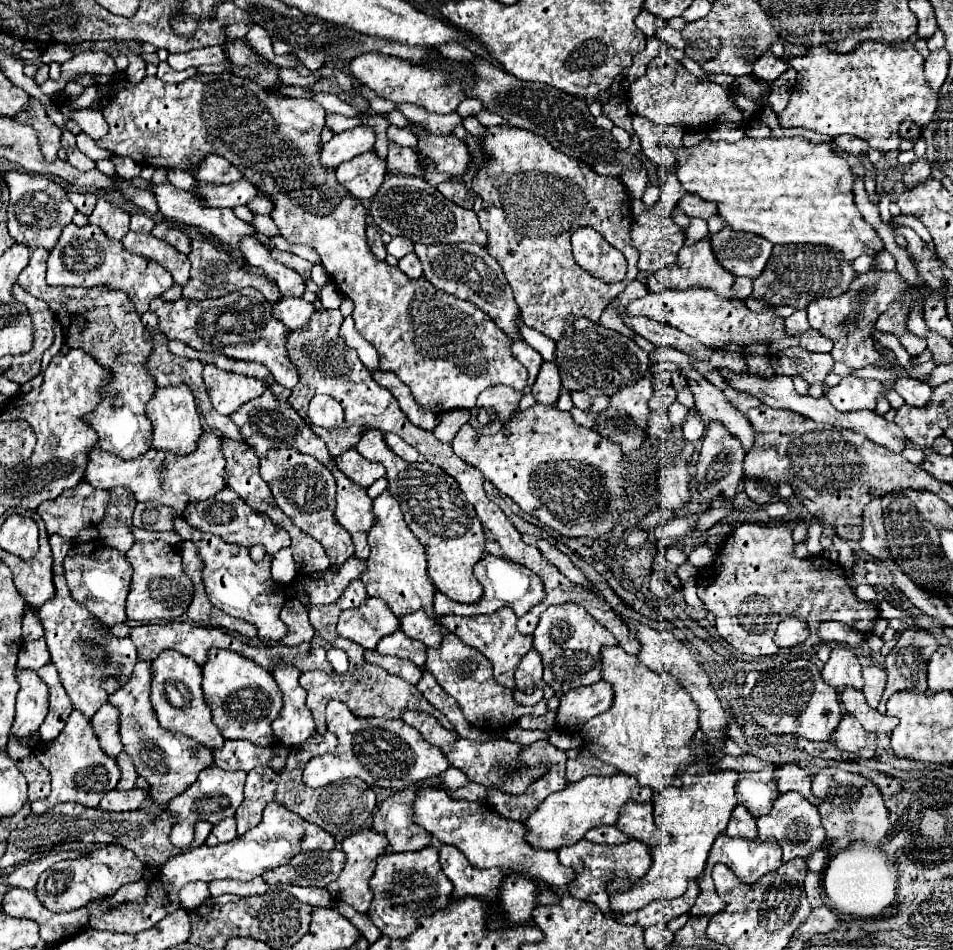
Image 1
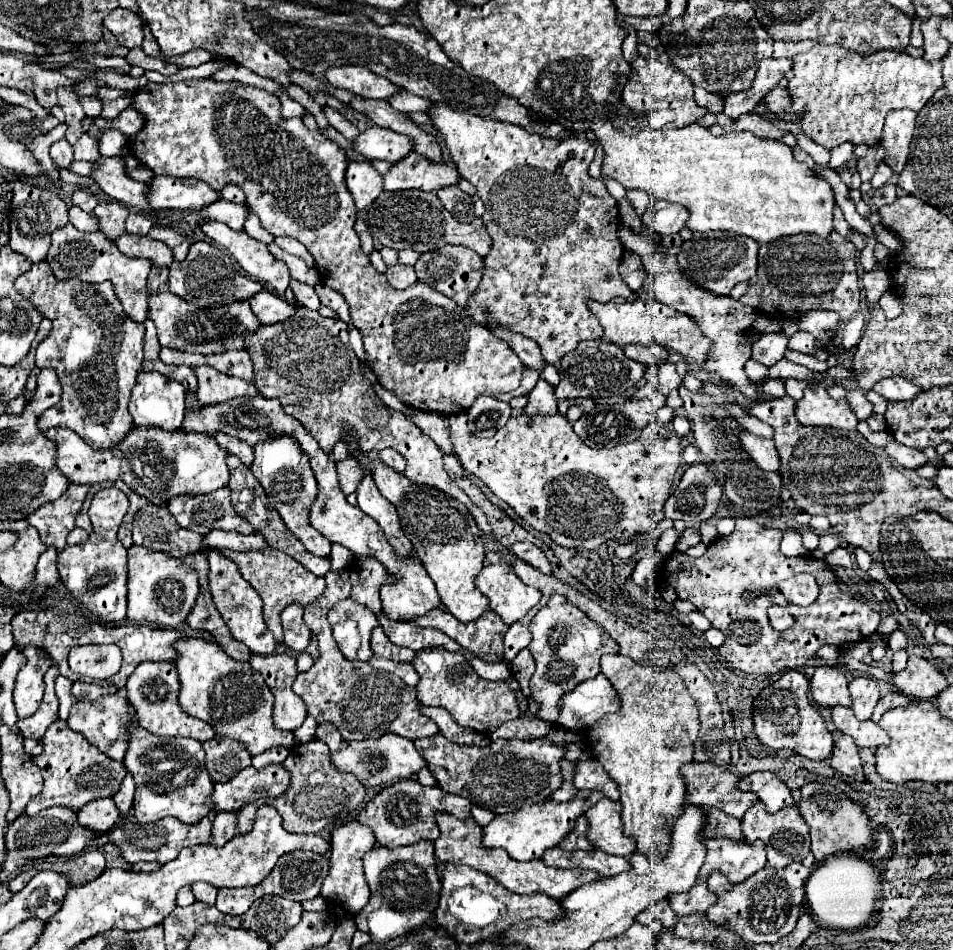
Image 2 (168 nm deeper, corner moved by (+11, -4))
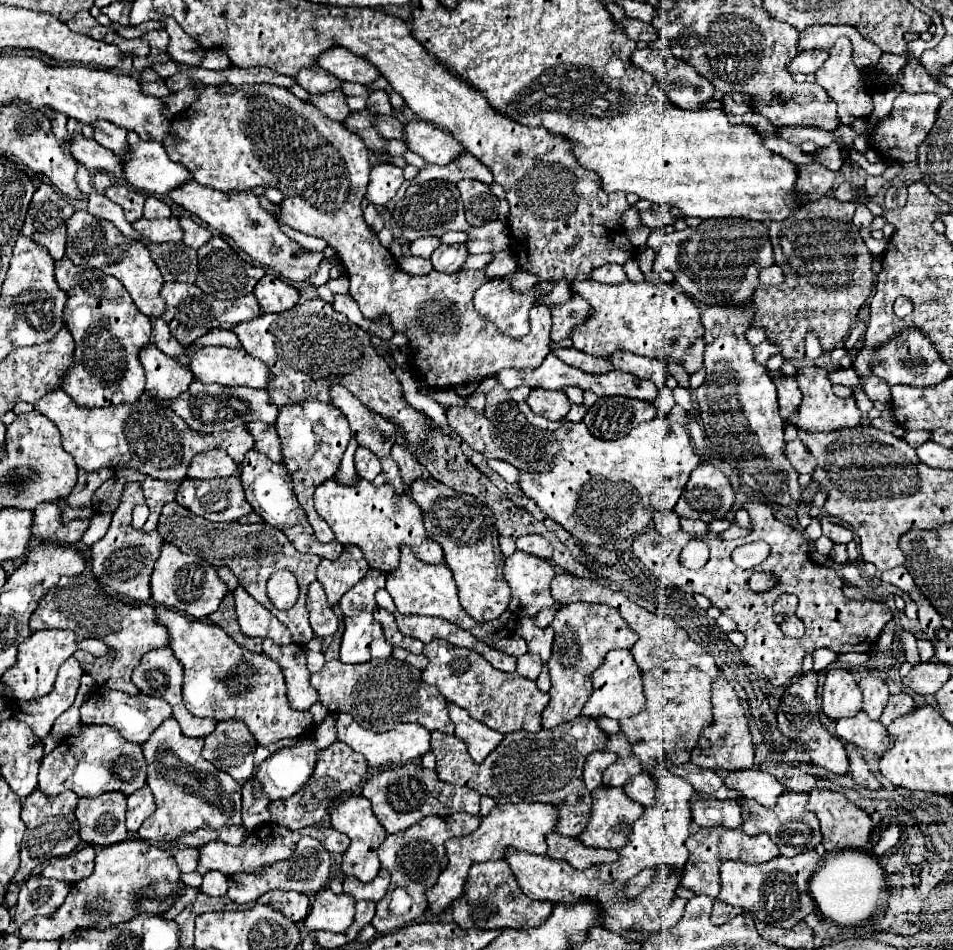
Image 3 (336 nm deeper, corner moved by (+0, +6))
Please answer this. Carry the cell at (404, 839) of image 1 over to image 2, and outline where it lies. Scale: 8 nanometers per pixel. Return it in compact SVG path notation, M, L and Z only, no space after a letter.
M404 779L398 781L384 791L380 791L366 809L360 811L358 821L362 825L368 825L374 831L376 841L386 849L396 849L400 845L414 845L418 841L434 841L438 837L436 823L432 821L434 809L444 809L446 813L452 813L458 819L464 819L470 815L472 803L460 795L446 793L440 787L424 787L416 779Z

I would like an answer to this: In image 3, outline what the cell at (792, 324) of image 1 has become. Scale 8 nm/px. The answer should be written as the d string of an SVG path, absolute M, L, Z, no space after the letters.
M763 341L763 343L759 343L755 349L753 349L753 357L755 357L755 363L757 365L767 365L767 361L769 361L769 357L771 355L775 355L775 353L779 353L779 347L775 347L773 343L767 343L767 341Z

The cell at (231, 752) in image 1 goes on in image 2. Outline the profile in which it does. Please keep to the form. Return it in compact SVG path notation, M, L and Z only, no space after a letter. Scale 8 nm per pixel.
M216 735L212 741L204 743L204 751L206 769L212 781L228 781L250 765L250 753L244 749L244 745L226 737Z

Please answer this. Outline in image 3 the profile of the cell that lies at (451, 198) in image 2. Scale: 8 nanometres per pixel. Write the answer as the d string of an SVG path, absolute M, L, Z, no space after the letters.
M465 179L465 181L459 181L457 187L459 187L461 199L465 203L467 221L473 227L483 227L485 223L491 223L497 219L499 199L491 193L489 185Z

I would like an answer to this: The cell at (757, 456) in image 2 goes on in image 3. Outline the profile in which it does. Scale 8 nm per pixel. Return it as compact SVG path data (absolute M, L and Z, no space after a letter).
M797 441L787 443L787 459L791 459L791 465L799 471L799 473L813 473L815 471L815 457L809 453L809 449Z

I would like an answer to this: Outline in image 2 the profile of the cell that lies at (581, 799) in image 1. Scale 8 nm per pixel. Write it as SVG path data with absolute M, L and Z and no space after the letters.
M594 789L578 791L570 801L556 803L556 801L544 801L538 805L528 805L522 809L516 809L514 813L496 815L490 825L484 827L482 843L484 847L502 847L508 851L508 855L516 861L532 861L544 855L546 849L558 847L562 839L574 829L576 819L582 817L592 805L596 805L602 799L602 793Z

